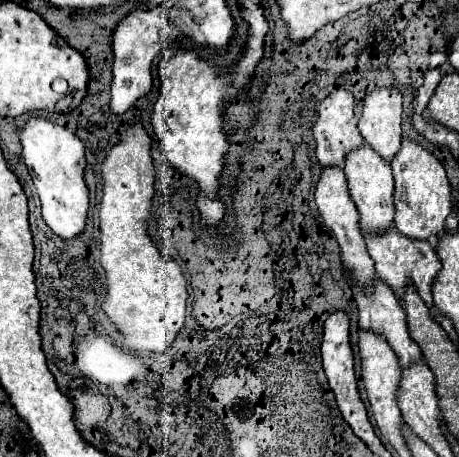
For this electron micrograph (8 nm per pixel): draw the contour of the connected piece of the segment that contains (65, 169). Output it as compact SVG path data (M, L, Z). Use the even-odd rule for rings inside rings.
M33 117L21 129L23 161L31 171L33 183L37 187L43 221L61 239L79 237L87 225L89 213L89 189L85 183L85 145L69 129L55 125L47 119Z

